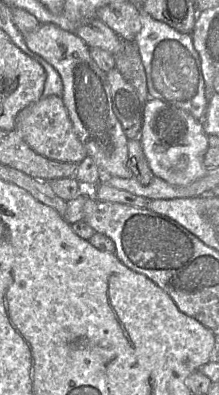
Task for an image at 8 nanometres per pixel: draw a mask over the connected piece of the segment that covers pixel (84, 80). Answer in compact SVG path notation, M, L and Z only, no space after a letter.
M53 23L40 24L39 27L23 34L30 50L45 59L61 77L63 84L62 100L67 108L74 130L83 147L106 177L133 177L128 167L128 138L116 117L107 81L90 54L90 47L74 32L61 29Z

